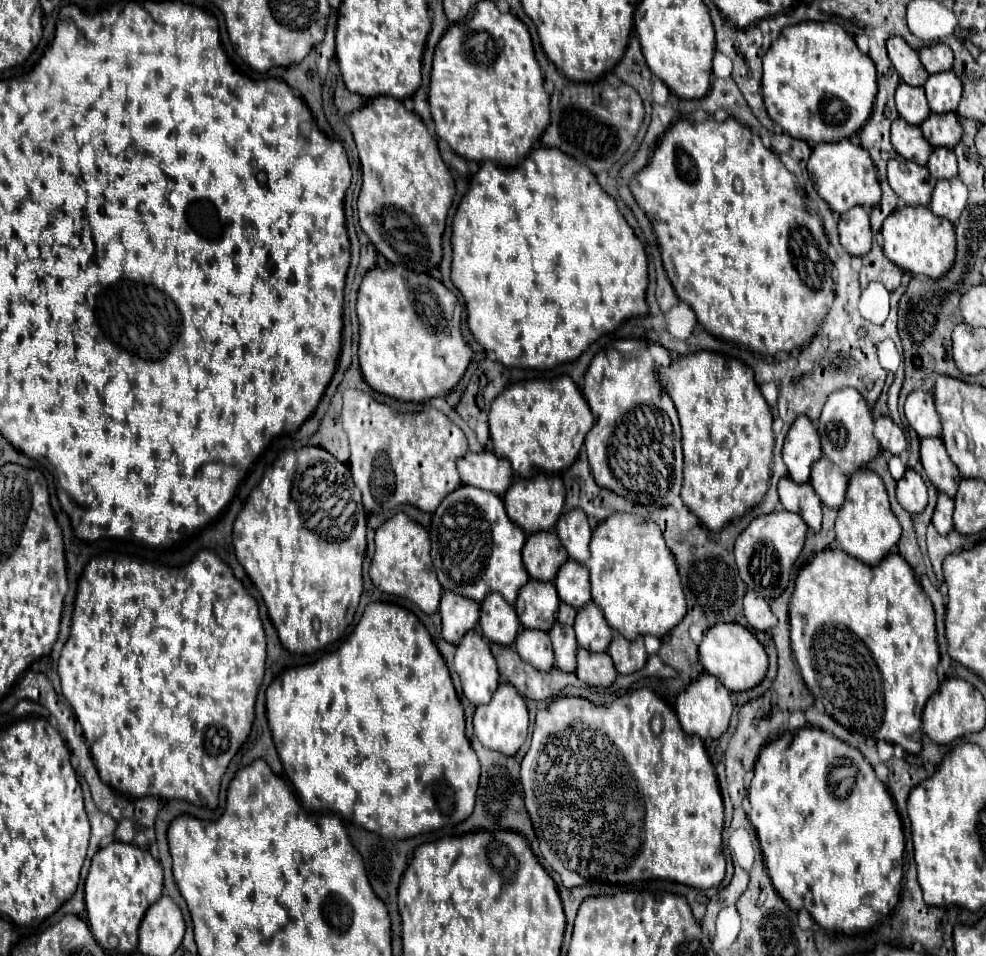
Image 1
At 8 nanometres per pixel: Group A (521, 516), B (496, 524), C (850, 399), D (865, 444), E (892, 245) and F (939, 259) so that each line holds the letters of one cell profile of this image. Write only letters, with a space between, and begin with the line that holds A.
A
B
C D
E F

